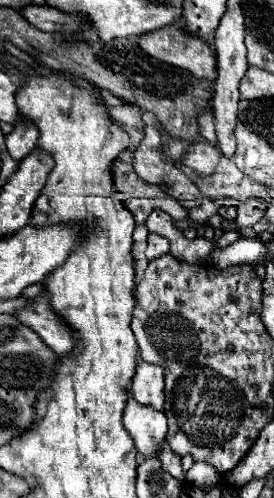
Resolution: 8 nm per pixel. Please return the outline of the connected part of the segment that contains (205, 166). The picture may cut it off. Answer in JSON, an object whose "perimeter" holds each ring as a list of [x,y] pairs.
{"perimeter":[[[200,140],[190,146],[190,152],[184,158],[184,164],[200,174],[210,174],[218,164],[218,160],[220,160],[220,152],[212,144],[206,144],[204,140]]]}

